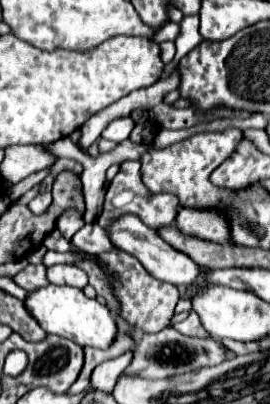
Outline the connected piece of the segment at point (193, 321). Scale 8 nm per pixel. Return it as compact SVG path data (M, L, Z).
M191 310L191 314L189 314L183 322L175 324L175 328L177 328L181 334L187 334L187 336L203 336L203 338L209 338L209 336L211 336L211 334L203 328L201 318L199 318L199 314L197 314L195 310Z

